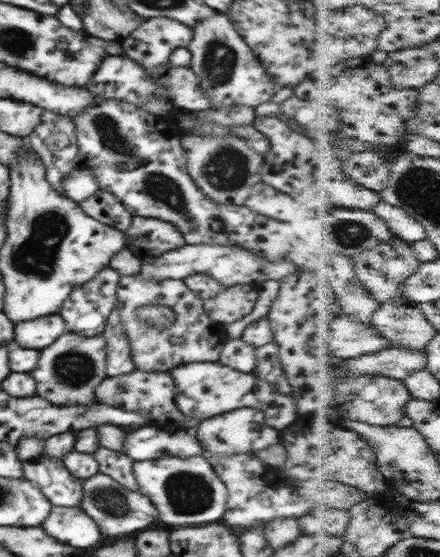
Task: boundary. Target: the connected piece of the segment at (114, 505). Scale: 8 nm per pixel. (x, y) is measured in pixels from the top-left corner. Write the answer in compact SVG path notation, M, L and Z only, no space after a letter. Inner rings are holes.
M96 474L94 477L86 478L81 482L82 486L82 510L100 527L103 540L110 540L110 536L118 536L118 534L130 534L136 530L142 530L150 524L156 524L154 513L157 512L156 506L152 504L150 498L127 490L121 486L116 480L105 476L104 474Z

